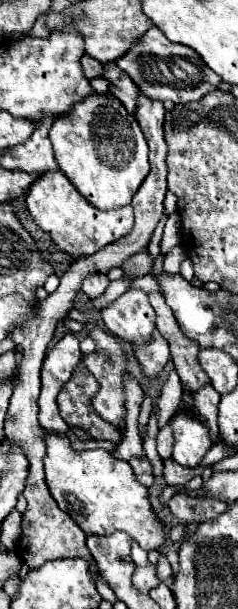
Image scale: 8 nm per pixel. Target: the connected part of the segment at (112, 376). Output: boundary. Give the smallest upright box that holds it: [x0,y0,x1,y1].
[82,329,128,428]

